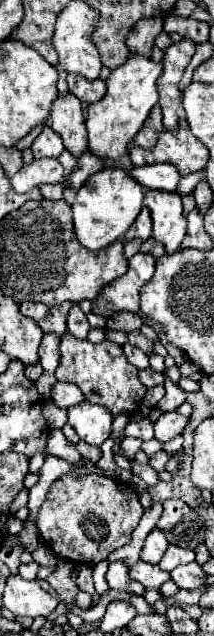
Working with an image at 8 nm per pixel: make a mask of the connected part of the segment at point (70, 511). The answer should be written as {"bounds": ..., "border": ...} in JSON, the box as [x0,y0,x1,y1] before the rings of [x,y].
{"bounds":[36,473,144,565],"border":[[[68,473],[52,483],[46,501],[40,507],[36,525],[44,541],[60,559],[96,565],[114,549],[130,541],[130,535],[136,529],[142,513],[144,507],[128,483],[102,475]]]}

